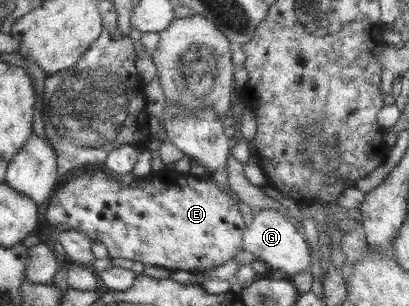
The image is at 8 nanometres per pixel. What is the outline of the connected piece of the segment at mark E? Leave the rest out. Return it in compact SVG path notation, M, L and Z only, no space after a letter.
M163 169L149 172L127 185L119 185L115 178L111 179L103 170L97 170L97 173L87 175L71 174L62 182L40 210L41 219L53 226L65 223L73 230L85 233L91 242L98 241L105 246L108 258L138 261L144 266L155 266L169 272L196 274L223 265L239 252L241 243L244 243L242 239L246 227L245 223L241 223L237 205L209 178L202 180L189 173Z

